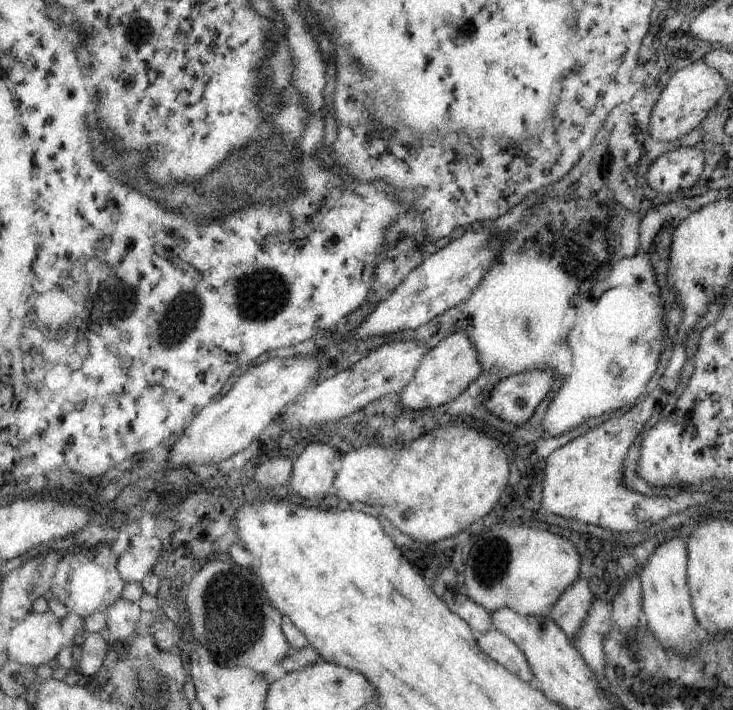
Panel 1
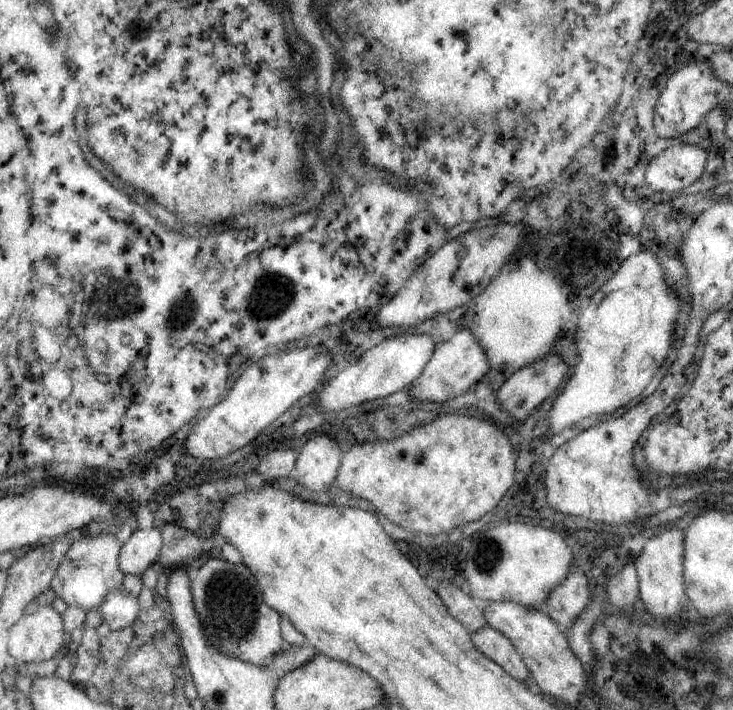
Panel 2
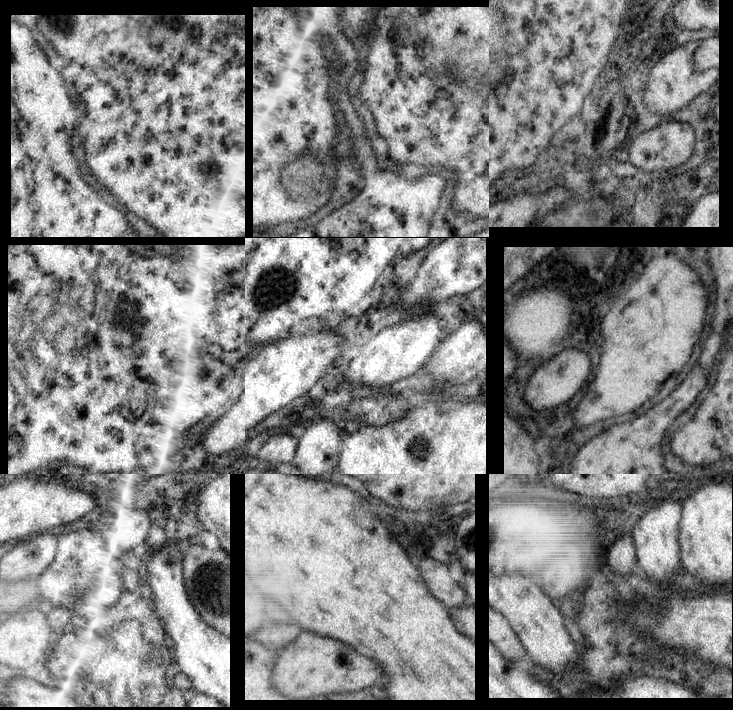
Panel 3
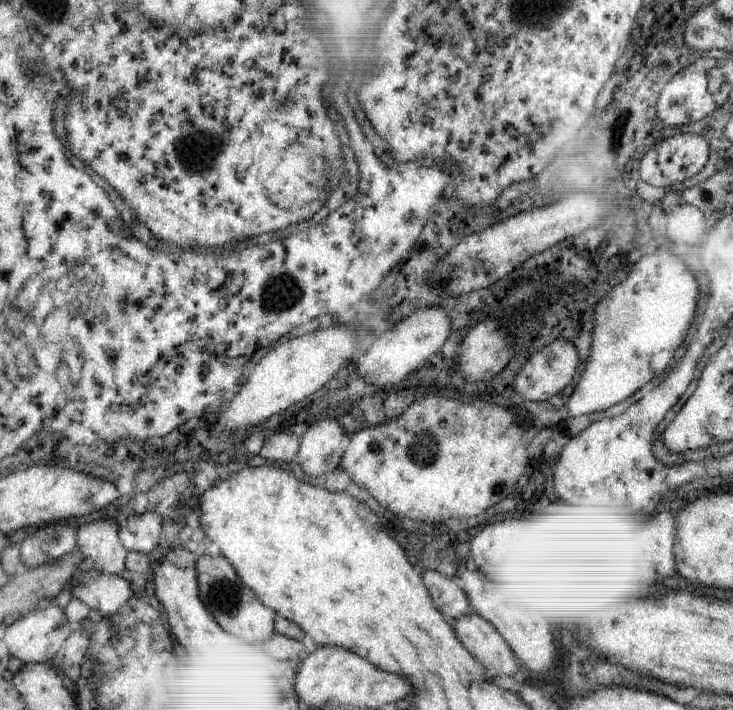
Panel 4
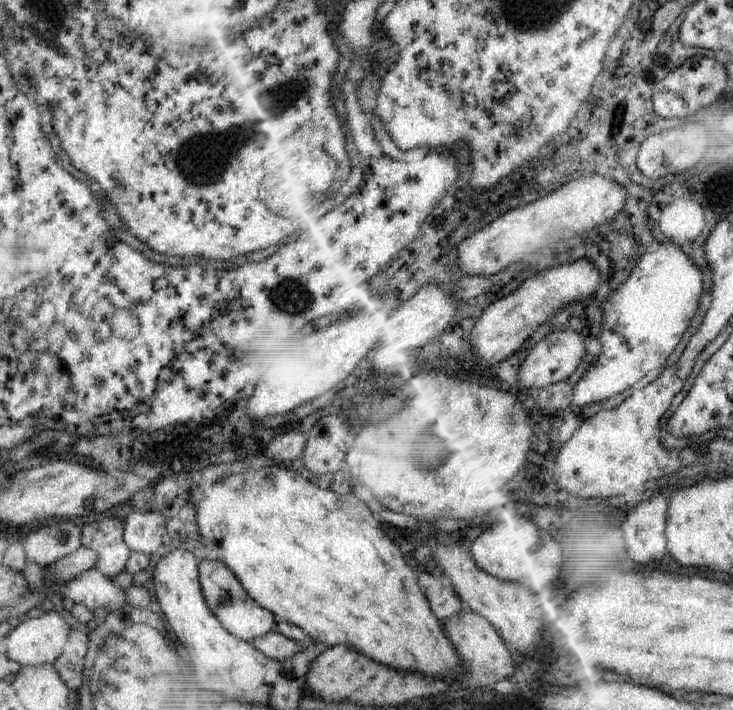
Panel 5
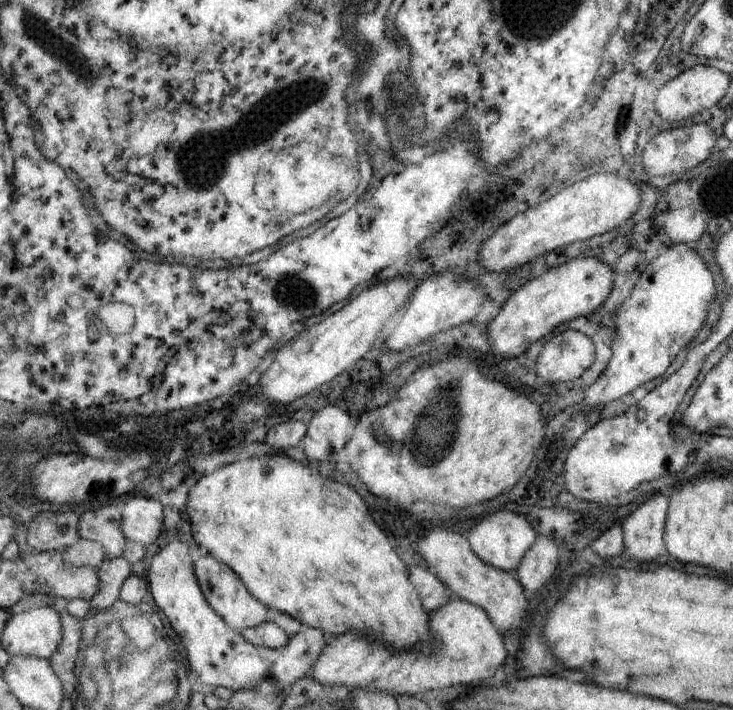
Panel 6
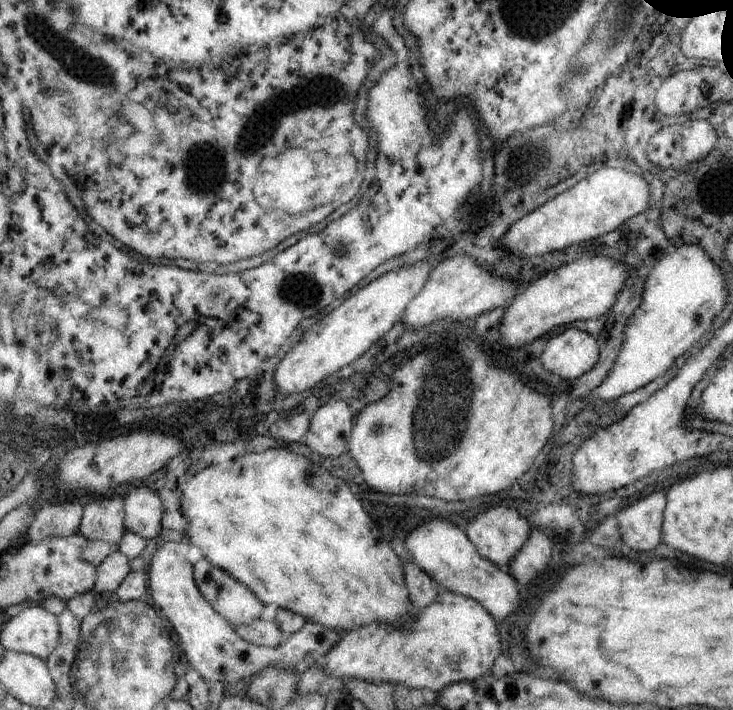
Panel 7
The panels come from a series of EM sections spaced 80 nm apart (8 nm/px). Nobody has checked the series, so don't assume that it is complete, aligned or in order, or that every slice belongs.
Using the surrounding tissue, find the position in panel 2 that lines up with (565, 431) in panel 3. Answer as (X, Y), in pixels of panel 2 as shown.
(548, 428)

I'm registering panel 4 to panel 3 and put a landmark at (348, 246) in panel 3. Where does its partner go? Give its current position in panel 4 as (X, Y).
(349, 252)

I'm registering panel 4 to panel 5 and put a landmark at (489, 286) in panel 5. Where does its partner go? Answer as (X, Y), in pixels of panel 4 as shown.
(492, 291)

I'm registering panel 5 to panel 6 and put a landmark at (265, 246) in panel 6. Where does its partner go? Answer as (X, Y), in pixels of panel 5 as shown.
(268, 251)

